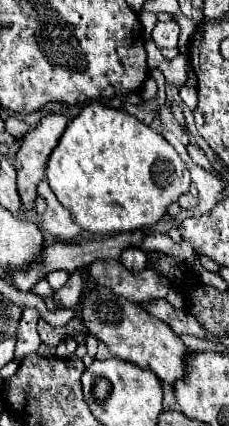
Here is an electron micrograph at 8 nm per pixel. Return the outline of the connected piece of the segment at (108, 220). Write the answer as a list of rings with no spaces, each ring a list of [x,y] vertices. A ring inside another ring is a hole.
[[[101,103],[85,105],[83,111],[69,121],[59,145],[53,149],[47,161],[47,179],[59,203],[69,209],[73,221],[91,233],[127,233],[153,227],[167,213],[167,207],[177,203],[181,193],[189,193],[191,185],[189,169],[185,167],[183,171],[183,159],[161,133],[127,111],[119,111]]]

